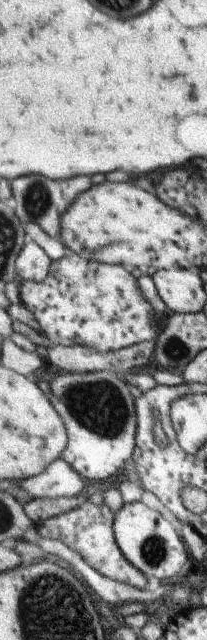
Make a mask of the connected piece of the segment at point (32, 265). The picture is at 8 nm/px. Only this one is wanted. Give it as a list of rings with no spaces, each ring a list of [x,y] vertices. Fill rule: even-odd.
[[[27,238],[17,260],[17,279],[44,282],[48,278],[51,262],[48,254],[36,242]]]

